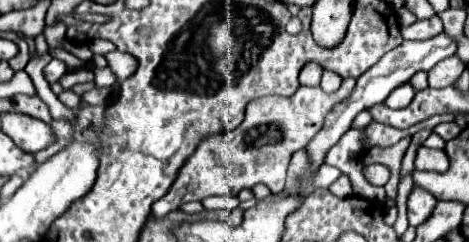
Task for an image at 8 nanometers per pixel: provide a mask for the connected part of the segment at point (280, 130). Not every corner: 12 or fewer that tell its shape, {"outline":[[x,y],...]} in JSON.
{"outline":[[356,80],[334,94],[252,100],[244,122],[208,136],[154,206],[284,190],[294,152]]}

